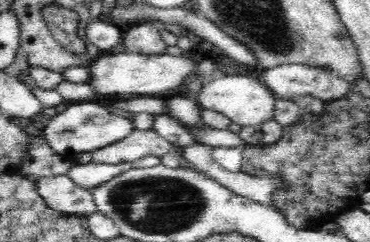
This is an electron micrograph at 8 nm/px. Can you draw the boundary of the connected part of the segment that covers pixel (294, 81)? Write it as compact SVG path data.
M282 64L263 72L263 84L277 99L313 95L325 102L343 98L352 91L349 81L323 67L307 64Z

